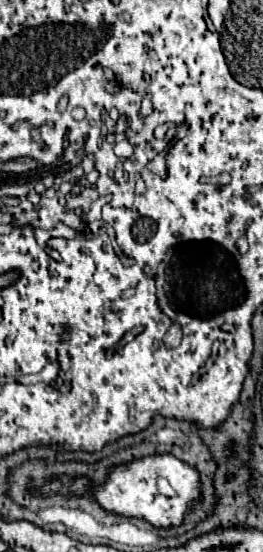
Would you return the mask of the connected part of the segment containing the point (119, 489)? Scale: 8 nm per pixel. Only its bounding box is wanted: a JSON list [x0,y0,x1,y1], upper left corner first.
[94,455,200,527]

